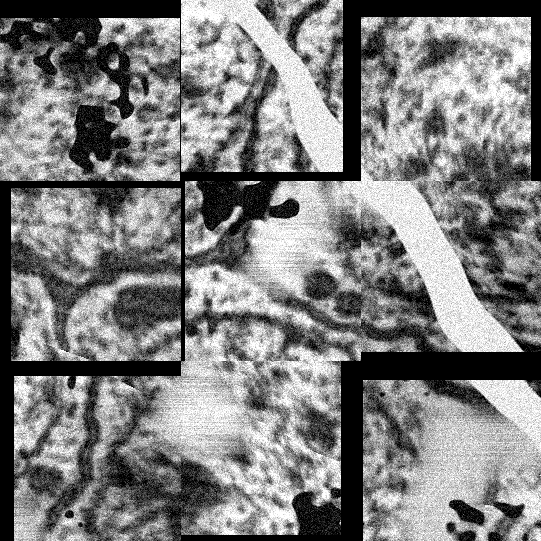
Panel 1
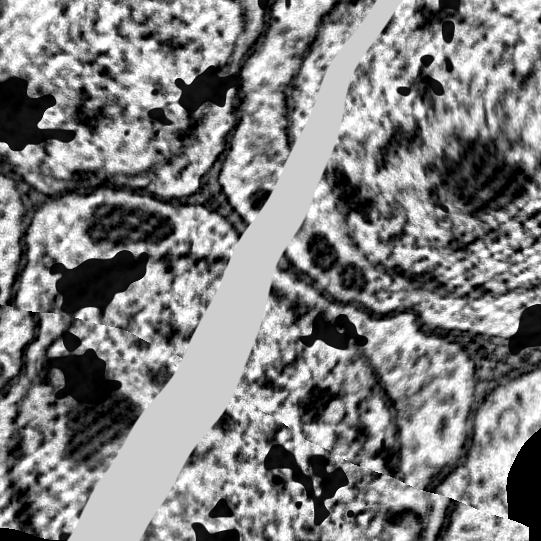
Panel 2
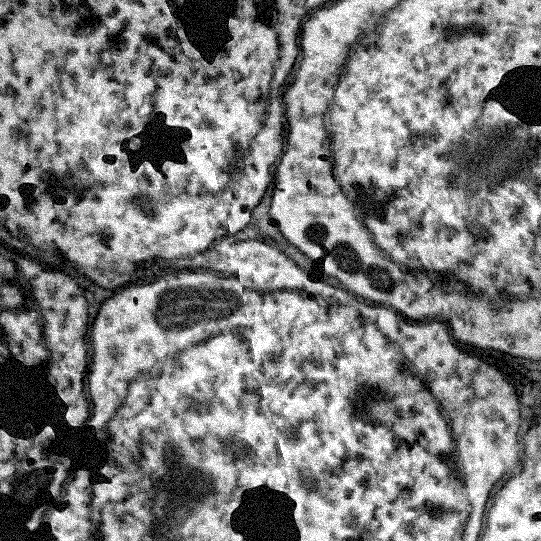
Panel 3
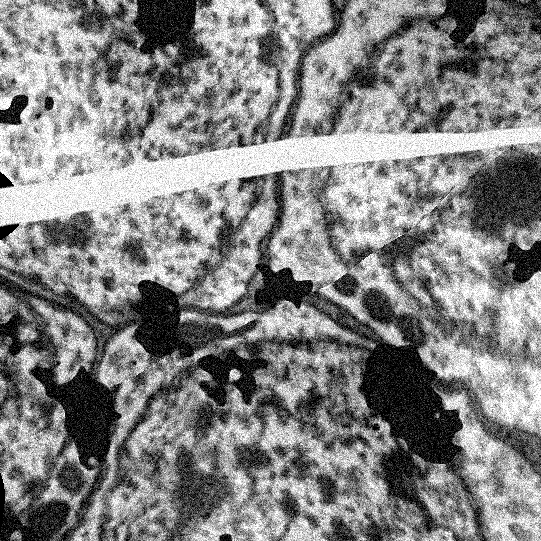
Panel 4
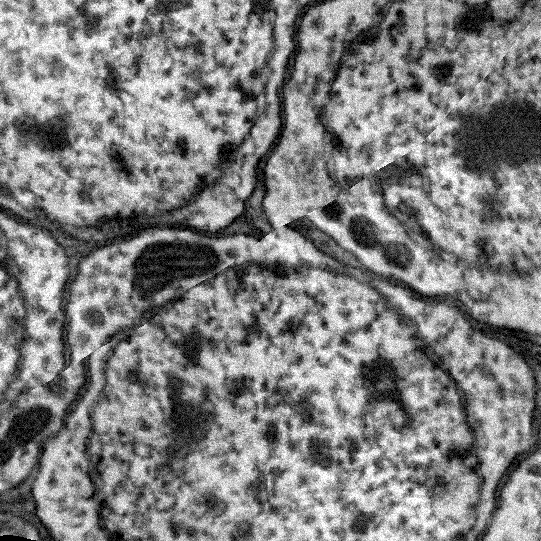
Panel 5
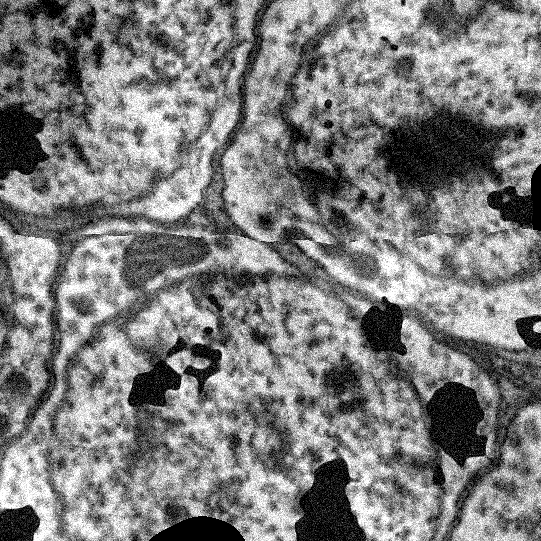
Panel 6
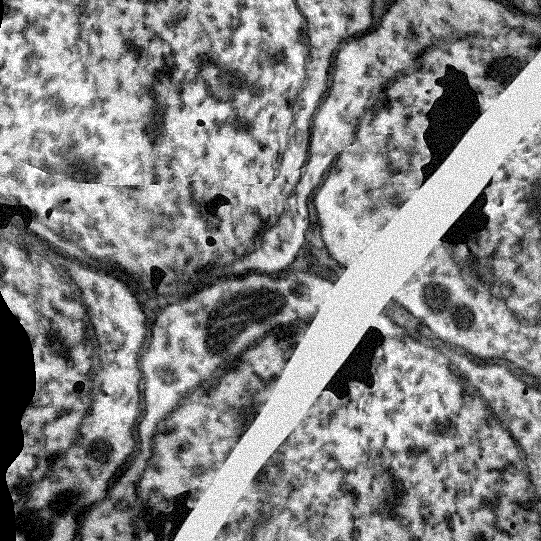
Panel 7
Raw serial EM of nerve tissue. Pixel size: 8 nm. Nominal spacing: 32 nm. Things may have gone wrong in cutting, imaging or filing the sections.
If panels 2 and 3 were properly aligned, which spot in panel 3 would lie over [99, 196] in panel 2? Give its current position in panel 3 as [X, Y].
[162, 282]

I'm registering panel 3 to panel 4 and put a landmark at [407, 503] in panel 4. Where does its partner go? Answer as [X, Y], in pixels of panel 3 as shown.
[373, 429]

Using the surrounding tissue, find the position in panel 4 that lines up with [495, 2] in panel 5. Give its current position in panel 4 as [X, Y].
[492, 42]

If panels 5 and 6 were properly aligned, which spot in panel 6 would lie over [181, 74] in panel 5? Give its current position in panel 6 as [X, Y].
[142, 64]

